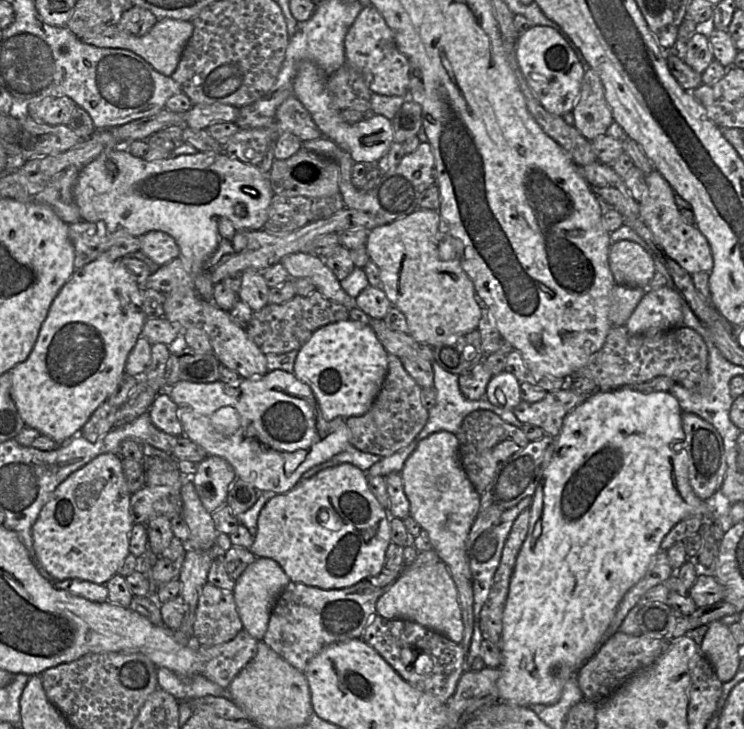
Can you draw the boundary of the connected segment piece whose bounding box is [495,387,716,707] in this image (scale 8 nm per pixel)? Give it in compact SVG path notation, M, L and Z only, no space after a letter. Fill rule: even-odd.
M622 387L620 389L612 390L612 391L597 390L592 395L590 395L587 400L585 400L583 403L581 403L579 406L573 409L564 419L561 432L559 436L556 438L556 446L555 446L555 451L552 460L549 463L546 470L544 471L542 478L537 486L536 492L533 495L533 502L530 507L530 521L529 521L528 534L518 554L516 565L514 568L514 573L510 581L509 593L508 593L504 614L503 614L502 638L500 640L500 643L495 643L499 646L502 653L502 663L501 666L498 667L498 669L500 669L500 676L497 682L497 686L499 690L499 700L508 704L527 706L527 707L529 705L534 705L534 704L552 705L557 703L562 695L562 691L565 683L572 676L577 676L579 669L598 650L601 638L604 635L607 628L609 627L610 623L612 622L619 603L621 602L625 594L645 576L656 554L661 550L661 542L664 539L664 537L668 534L668 532L678 522L689 516L699 515L702 516L704 519L710 519L714 521L715 510L716 507L714 506L714 500L712 496L710 499L707 500L700 499L695 495L689 483L688 454L685 449L685 433L682 426L682 410L680 408L677 398L674 395L672 395L669 391L640 392L638 390L634 390L632 387Z

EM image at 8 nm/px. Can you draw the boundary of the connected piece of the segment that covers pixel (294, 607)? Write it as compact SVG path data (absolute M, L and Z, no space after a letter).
M383 571L375 576L341 589L325 590L290 581L272 609L263 642L300 672L324 647L362 638L364 630L376 615L376 603L398 579L402 571Z

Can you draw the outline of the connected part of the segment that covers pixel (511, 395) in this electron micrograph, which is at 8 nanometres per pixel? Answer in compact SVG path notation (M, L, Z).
M503 371L489 381L485 398L494 406L513 411L522 401L520 384L513 374Z

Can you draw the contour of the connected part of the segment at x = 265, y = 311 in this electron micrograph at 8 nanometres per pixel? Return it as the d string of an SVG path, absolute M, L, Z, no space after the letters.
M315 290L308 296L295 295L285 303L267 304L261 310L253 312L246 333L264 354L282 354L299 350L317 329L348 319L349 310L344 305Z

